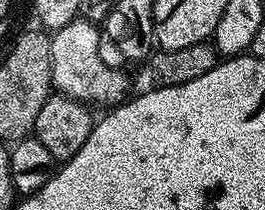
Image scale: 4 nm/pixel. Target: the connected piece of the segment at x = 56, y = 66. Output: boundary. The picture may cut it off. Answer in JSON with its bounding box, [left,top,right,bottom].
[49,17,127,105]

